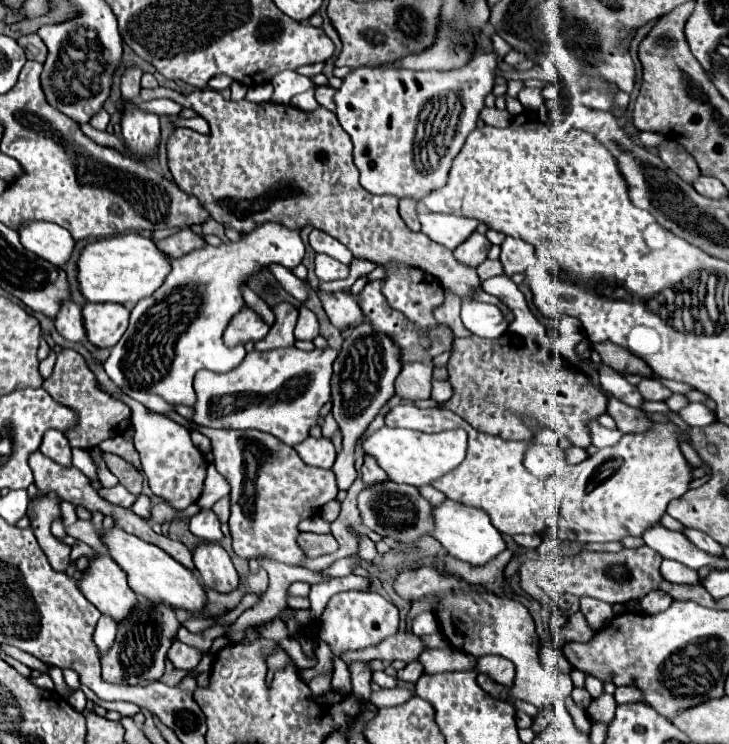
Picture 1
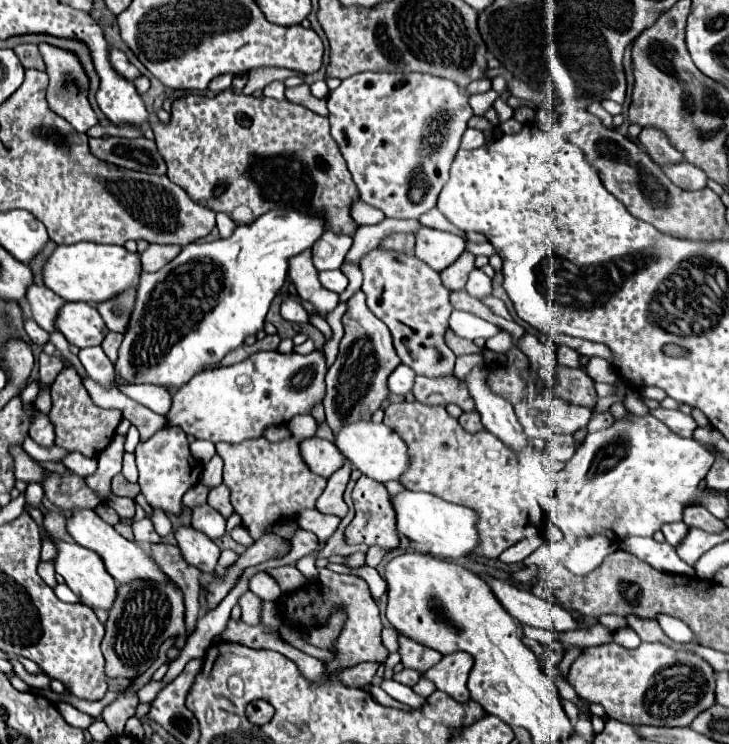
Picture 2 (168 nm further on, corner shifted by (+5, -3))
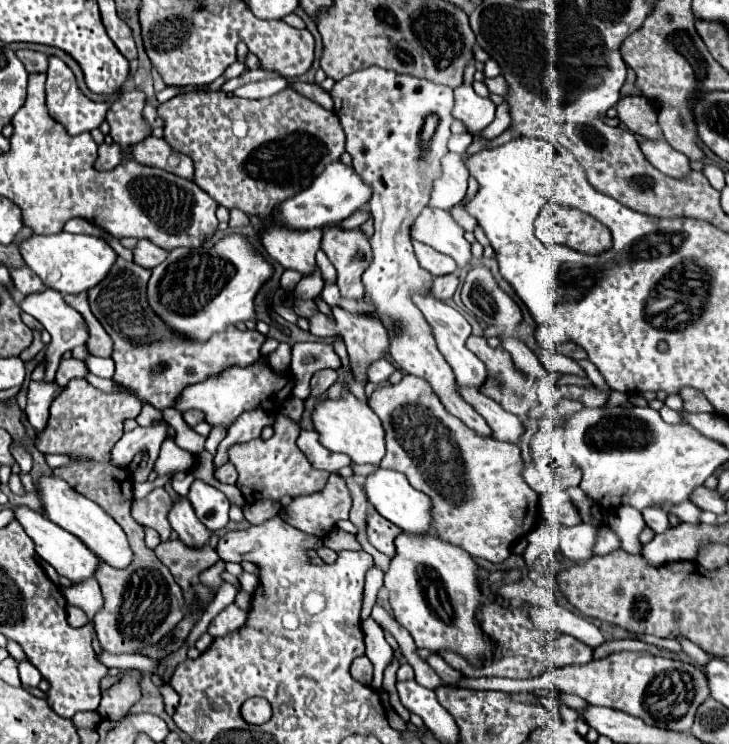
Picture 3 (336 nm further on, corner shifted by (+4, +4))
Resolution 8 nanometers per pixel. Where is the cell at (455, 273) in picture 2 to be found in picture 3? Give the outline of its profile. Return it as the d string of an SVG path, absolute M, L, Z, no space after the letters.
M446 274L446 276L434 278L434 286L432 286L434 298L438 298L438 300L450 300L454 296L458 284L460 284L458 274L450 274L450 276Z

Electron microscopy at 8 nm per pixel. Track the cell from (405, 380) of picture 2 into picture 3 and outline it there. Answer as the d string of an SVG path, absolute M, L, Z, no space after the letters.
M376 360L370 368L368 368L368 380L374 384L382 384L386 382L392 374L396 372L396 366L388 360Z

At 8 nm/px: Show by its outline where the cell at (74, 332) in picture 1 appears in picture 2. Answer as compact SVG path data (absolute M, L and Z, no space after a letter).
M29 285L27 287L27 303L31 307L31 315L35 319L35 323L45 329L47 333L53 333L53 313L57 311L57 305L63 305L65 301L57 295L53 295L49 289L45 289L43 285Z

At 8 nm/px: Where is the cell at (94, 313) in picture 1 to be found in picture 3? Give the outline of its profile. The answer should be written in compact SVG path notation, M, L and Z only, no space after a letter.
M48 288L46 292L40 292L40 294L30 294L22 300L22 310L28 312L30 316L34 316L52 336L52 342L46 350L46 376L44 380L52 380L54 374L56 374L56 368L58 368L58 360L62 358L64 352L76 348L76 346L82 346L86 344L86 320L82 318L82 314L78 314L78 310L74 310L72 306L66 306L64 302L64 296L52 288Z

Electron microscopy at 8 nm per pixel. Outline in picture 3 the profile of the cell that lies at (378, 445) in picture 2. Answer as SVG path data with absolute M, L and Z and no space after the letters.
M346 392L342 400L324 400L312 412L314 426L320 434L320 442L332 450L342 452L352 458L354 464L374 464L378 466L386 454L384 446L384 426L380 426L380 418L370 410L368 404L362 404L354 398L354 394Z

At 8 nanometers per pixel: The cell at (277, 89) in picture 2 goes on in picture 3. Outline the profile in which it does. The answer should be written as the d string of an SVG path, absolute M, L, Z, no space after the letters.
M286 78L260 80L260 82L250 82L250 84L234 90L234 94L240 96L240 98L270 98L270 96L278 94L286 86L288 86L288 80Z

